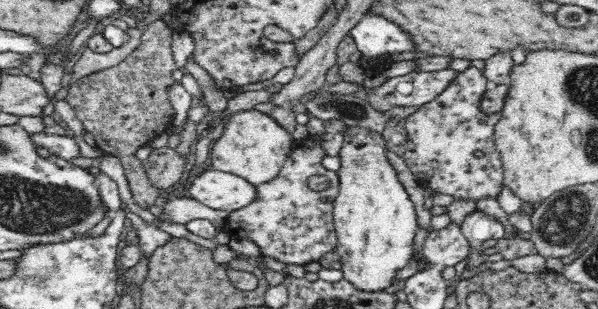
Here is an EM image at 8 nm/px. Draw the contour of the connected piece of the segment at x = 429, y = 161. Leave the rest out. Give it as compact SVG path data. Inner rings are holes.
M473 66L455 74L451 84L439 93L431 102L417 107L411 116L405 119L405 154L403 159L413 171L417 180L431 190L451 194L456 199L475 198L479 200L484 196L496 196L504 183L503 167L496 146L494 145L495 125L499 122L499 114L483 115L479 111L479 102L482 94L490 87L488 79L482 70ZM481 150L483 157L475 155Z

